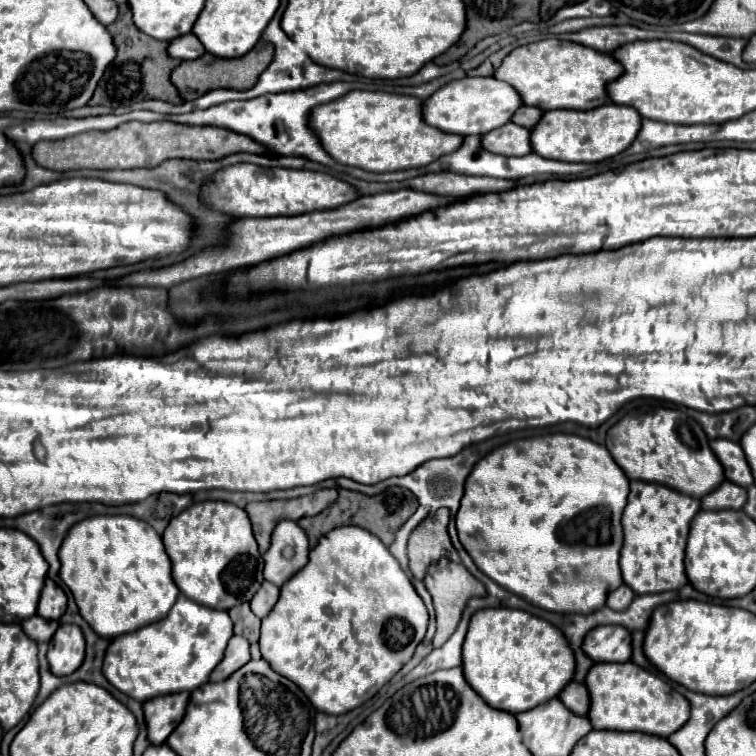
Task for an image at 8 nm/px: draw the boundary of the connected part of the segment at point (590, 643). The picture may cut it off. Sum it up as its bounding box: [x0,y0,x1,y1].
[582,626,632,662]

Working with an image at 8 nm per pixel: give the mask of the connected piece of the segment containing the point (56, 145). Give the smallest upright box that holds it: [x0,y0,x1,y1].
[32,122,268,170]

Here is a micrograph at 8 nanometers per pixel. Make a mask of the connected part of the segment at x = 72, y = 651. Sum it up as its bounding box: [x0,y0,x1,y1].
[48,624,84,676]

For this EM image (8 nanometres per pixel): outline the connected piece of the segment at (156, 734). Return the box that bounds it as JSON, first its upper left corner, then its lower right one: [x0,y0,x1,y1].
[144,692,190,744]

